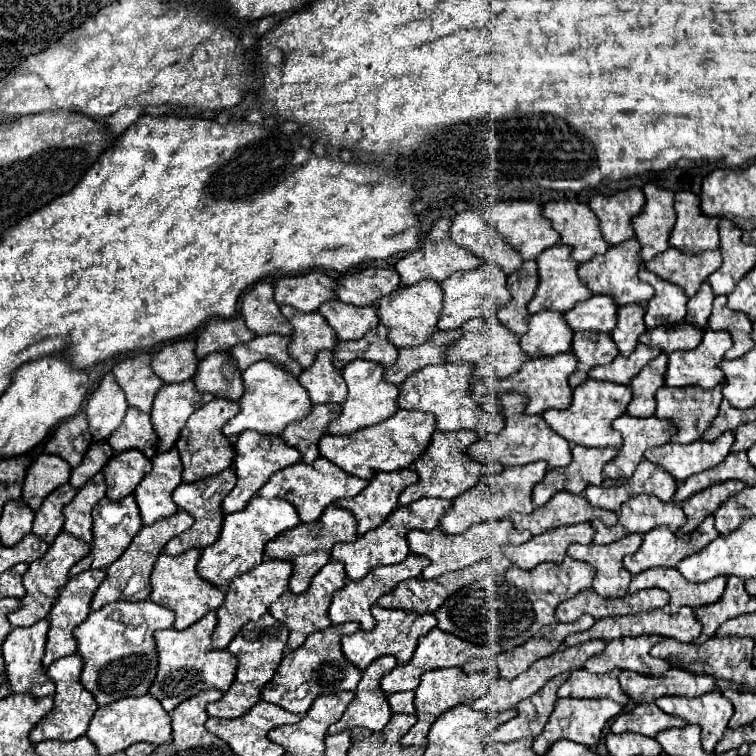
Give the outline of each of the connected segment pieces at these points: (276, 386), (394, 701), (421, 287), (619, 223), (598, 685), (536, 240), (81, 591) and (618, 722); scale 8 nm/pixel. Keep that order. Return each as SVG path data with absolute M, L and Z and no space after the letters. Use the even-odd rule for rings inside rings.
M260 360L242 372L244 378L244 396L240 398L240 414L236 414L226 426L224 434L228 438L238 436L244 430L258 430L264 434L282 434L284 428L292 422L300 422L310 414L312 402L306 388L284 368L272 364L270 360Z
M394 692L388 696L392 712L404 712L404 714L416 714L414 708L414 692Z
M422 280L420 284L404 286L392 294L384 296L378 306L378 318L390 330L392 344L396 344L396 348L424 344L436 332L436 324L438 324L440 312L444 308L442 298L444 298L444 290L436 280Z
M628 188L610 198L594 196L590 208L600 218L604 240L612 246L634 236L632 216L638 216L646 204L646 196L640 188Z
M584 668L574 670L570 678L560 686L560 698L612 698L618 704L628 704L628 696L618 684L620 670L608 674L590 674Z
M514 200L514 202L498 202L488 208L488 220L498 228L498 232L520 250L526 260L538 258L546 248L552 248L560 242L560 234L552 228L548 218L544 220L542 206L536 200Z
M86 570L82 574L78 574L76 578L72 578L62 590L60 590L60 596L58 600L54 602L52 610L50 610L50 616L48 616L48 622L50 622L50 632L48 632L48 642L46 642L46 654L42 658L42 664L44 668L48 668L54 660L58 658L64 658L68 654L74 654L76 652L76 638L74 638L74 628L78 624L82 624L88 614L92 612L90 608L90 602L92 602L92 596L96 592L96 588L102 584L102 580L106 578L106 570Z
M644 702L644 704L638 704L636 708L632 708L630 712L620 714L612 724L612 732L616 732L616 734L640 732L644 736L654 738L664 728L682 728L686 724L688 722L678 716L664 714L654 702Z

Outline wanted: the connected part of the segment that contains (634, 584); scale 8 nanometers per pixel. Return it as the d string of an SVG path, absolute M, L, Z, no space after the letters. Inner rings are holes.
M648 568L632 578L630 592L642 588L664 588L670 594L668 610L678 612L680 606L698 608L716 602L724 592L726 582L726 576L716 576L704 584L692 584L676 568Z

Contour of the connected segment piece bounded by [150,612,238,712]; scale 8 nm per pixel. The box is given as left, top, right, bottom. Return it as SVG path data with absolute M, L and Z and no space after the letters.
M208 612L202 620L188 626L186 630L158 630L156 632L156 646L158 646L158 676L150 688L150 694L160 700L162 708L172 712L180 702L188 700L190 696L198 694L200 690L218 688L226 692L236 676L238 660L228 650L212 650L210 636L216 626L216 612Z

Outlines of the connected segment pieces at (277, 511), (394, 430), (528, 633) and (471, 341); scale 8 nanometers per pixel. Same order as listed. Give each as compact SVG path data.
M252 498L250 504L234 514L226 514L224 518L224 526L222 526L222 534L220 538L202 550L200 562L198 562L198 574L212 582L214 586L228 586L232 582L232 578L250 572L254 566L258 566L264 558L264 546L266 542L274 540L276 536L280 536L282 532L294 528L300 524L298 512L290 502L284 502L282 498Z
M398 410L386 422L358 430L354 434L346 436L324 434L320 438L320 454L332 460L336 466L340 466L344 472L370 480L376 472L392 472L408 468L430 446L434 432L436 432L436 420L432 414L418 410Z
M570 556L560 564L542 562L534 570L510 566L504 574L490 574L460 588L434 612L434 616L440 630L460 636L466 642L480 646L498 642L506 646L506 642L510 640L510 648L516 648L530 640L540 628L554 624L556 606L576 596L576 592L588 590L592 586L592 580L592 564L574 560Z
M492 316L490 320L486 318L474 318L474 320L468 320L466 324L462 324L462 338L456 340L448 352L446 352L446 358L448 362L470 362L474 364L474 376L476 378L486 378L486 376L496 376L496 378L506 378L514 372L518 372L522 368L524 362L528 362L528 354L522 352L520 348L520 354L516 352L516 344L514 344L514 332L508 330L496 316Z

